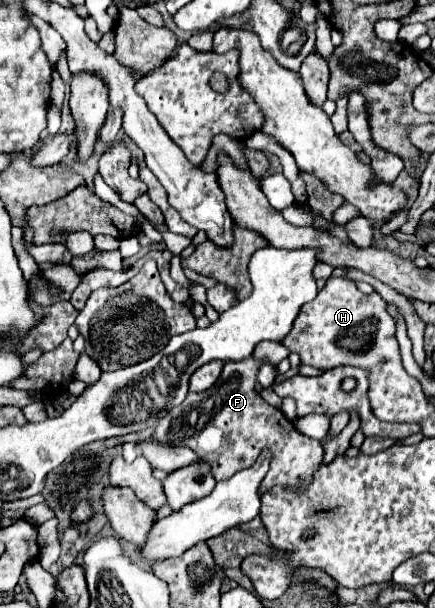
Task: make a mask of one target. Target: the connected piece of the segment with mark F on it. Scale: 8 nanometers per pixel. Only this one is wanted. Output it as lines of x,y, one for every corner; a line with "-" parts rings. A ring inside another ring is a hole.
249,356
247,360
225,360
223,372
213,388
205,392
189,392
183,404
171,408
155,430
155,438
167,444
183,444
199,454
213,468
215,480
227,480
235,472
255,464
263,448
271,448
273,462
263,480
263,492
275,484
295,484
303,488
311,480
311,472
323,462
321,442
301,434
279,408
269,406
255,390
257,372
265,360

